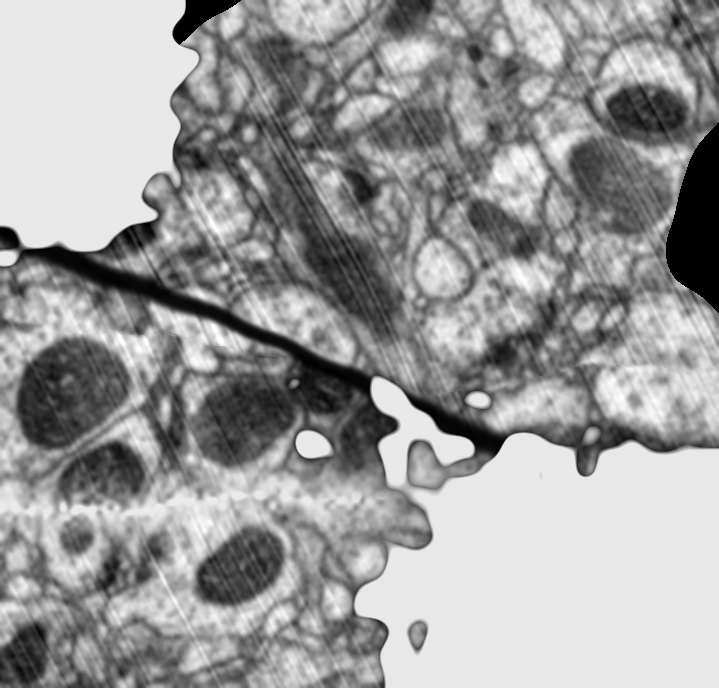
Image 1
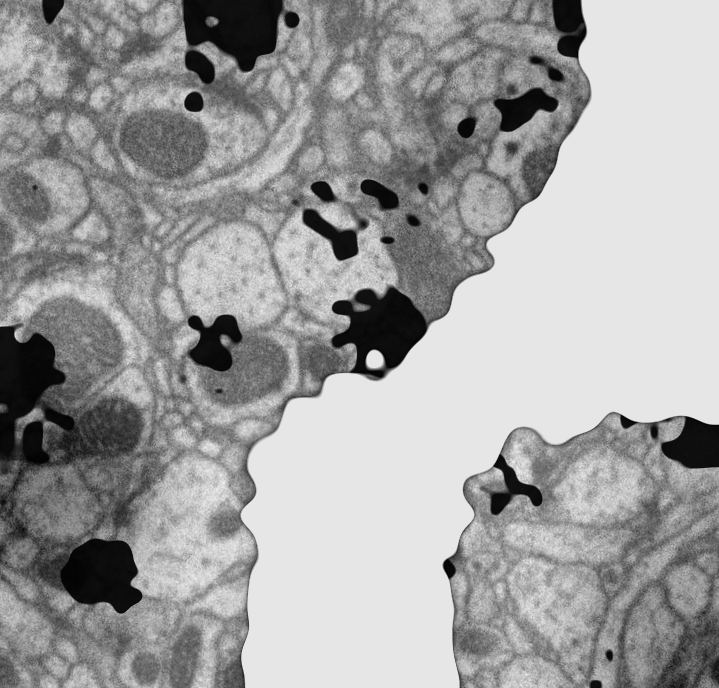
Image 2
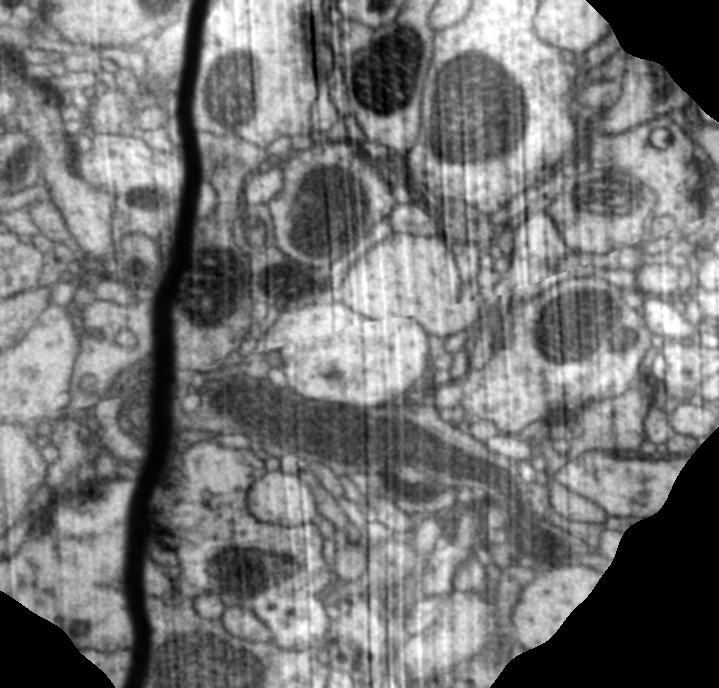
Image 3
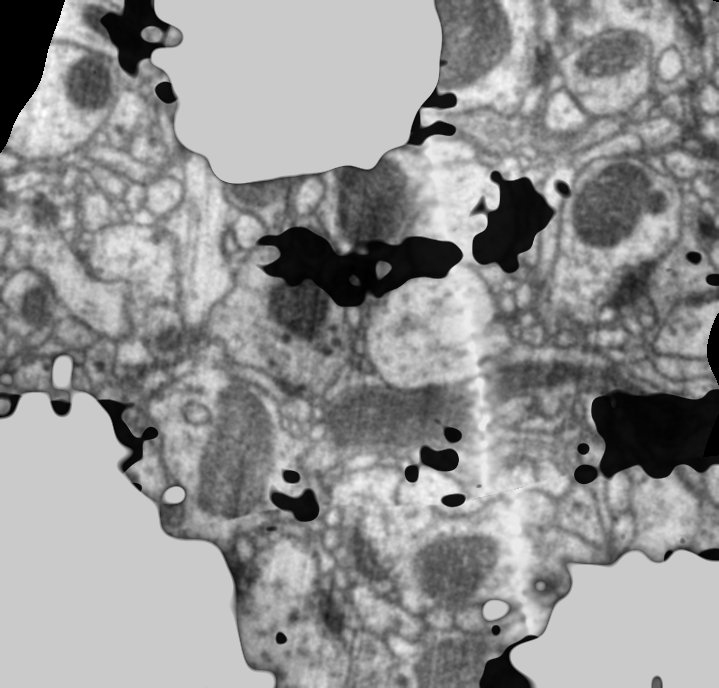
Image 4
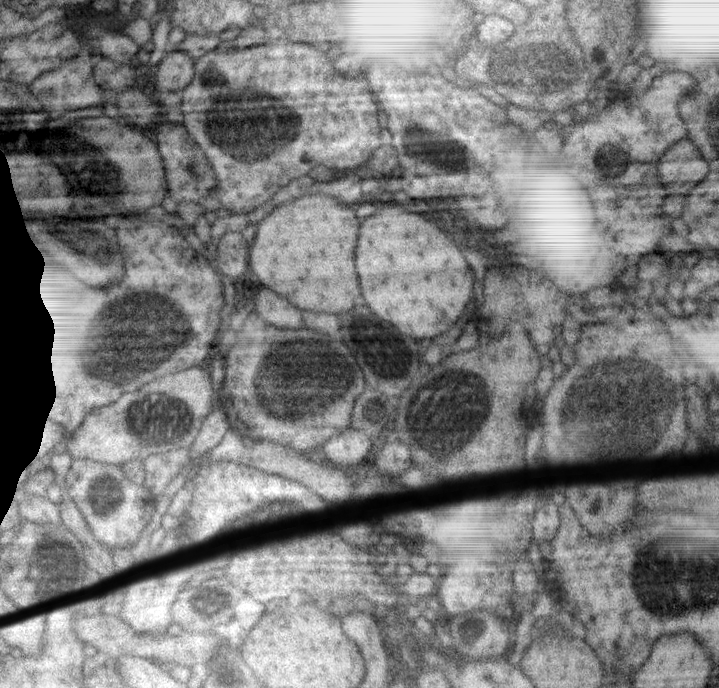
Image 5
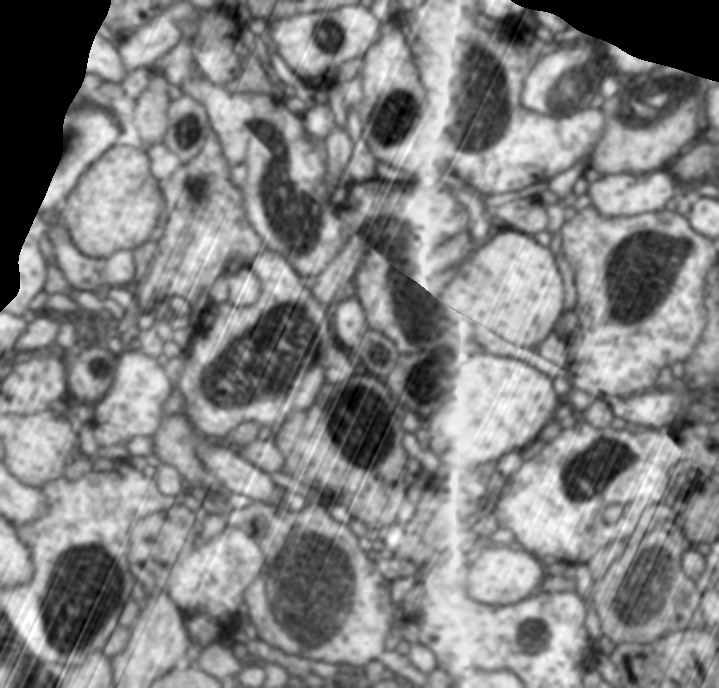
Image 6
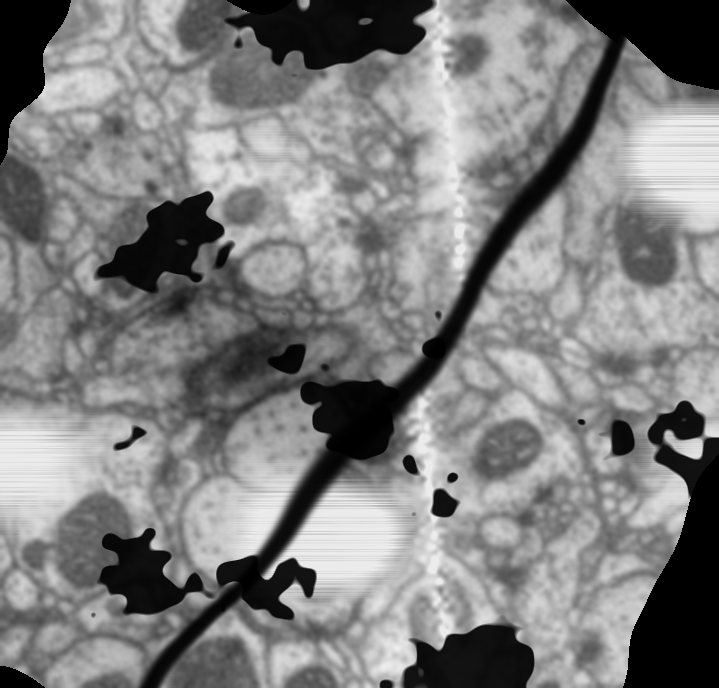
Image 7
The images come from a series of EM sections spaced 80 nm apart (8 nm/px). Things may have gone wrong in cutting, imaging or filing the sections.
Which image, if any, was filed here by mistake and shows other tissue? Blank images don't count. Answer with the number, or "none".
none

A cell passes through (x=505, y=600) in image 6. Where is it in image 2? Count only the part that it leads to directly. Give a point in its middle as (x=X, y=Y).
(x=487, y=207)

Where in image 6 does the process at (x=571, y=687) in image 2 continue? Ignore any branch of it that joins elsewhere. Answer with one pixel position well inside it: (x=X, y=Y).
(x=37, y=449)

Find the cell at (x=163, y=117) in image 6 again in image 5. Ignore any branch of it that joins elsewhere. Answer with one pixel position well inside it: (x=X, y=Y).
(x=115, y=637)

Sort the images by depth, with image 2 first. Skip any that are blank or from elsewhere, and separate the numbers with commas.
2, 4, 3, 1, 7, 5, 6

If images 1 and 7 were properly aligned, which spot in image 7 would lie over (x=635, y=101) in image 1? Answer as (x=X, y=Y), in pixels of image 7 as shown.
(x=193, y=22)

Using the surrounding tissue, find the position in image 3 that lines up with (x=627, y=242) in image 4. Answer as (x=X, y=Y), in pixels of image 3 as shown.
(x=573, y=368)

